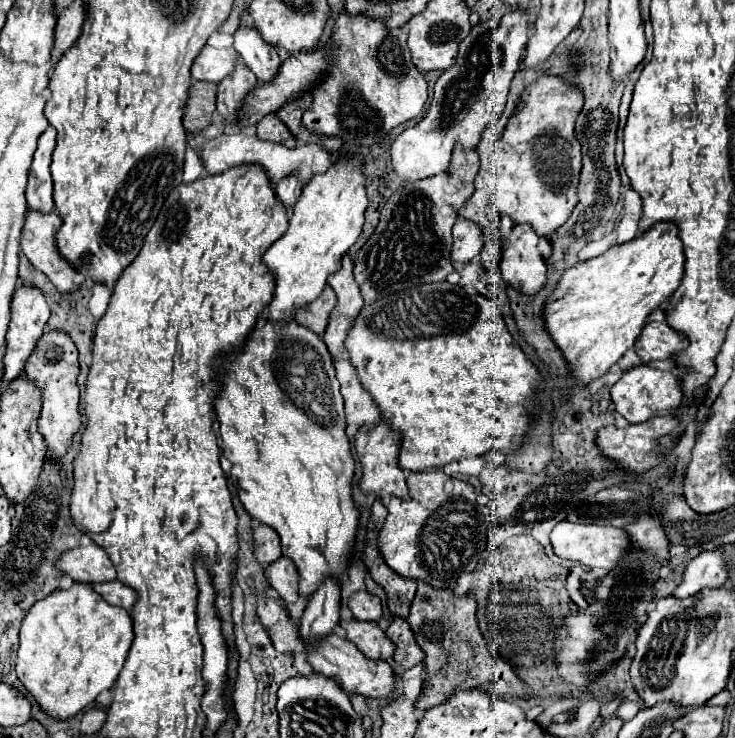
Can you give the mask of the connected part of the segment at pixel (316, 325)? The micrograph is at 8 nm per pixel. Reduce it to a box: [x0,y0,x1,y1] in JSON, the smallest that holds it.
[295,287,337,335]

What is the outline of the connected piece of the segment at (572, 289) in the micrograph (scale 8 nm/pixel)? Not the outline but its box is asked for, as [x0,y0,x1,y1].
[545,221,683,385]

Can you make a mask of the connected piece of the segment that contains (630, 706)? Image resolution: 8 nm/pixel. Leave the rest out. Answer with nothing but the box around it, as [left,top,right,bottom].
[617,701,639,721]

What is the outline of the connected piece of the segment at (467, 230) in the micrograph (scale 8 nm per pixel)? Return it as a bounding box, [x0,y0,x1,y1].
[451,217,485,263]

